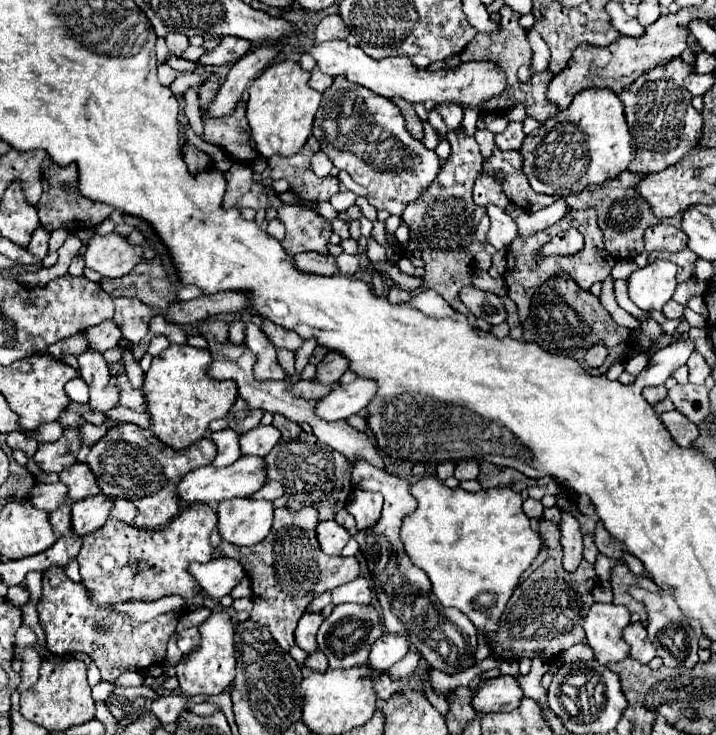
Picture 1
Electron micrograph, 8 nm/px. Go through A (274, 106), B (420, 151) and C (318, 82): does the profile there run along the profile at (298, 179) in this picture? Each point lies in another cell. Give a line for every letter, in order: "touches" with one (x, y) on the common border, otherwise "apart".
A: touches (293, 154)
B: touches (317, 141)
C: apart

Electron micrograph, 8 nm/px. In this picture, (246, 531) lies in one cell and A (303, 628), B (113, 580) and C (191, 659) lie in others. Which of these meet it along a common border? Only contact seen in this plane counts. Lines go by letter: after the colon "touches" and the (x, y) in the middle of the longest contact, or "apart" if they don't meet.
A: apart
B: touches (217, 519)
C: apart

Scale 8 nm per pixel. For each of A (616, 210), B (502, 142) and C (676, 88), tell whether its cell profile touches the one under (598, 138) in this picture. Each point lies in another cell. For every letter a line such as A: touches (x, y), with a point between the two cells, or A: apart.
A: touches (594, 184)
B: touches (522, 143)
C: touches (628, 130)

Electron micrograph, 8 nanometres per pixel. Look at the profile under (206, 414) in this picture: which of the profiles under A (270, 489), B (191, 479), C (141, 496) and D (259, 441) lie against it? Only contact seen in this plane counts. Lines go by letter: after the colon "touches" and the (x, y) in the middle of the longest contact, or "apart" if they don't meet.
A: apart
B: apart
C: touches (172, 447)
D: apart

